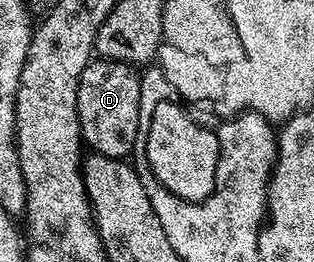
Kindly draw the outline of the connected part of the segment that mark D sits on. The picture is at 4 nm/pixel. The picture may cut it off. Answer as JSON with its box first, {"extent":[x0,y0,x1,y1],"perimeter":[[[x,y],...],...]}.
{"extent":[78,60,140,159],"perimeter":[[[93,60],[78,84],[78,120],[83,145],[89,151],[127,159],[135,151],[140,111],[140,74],[126,62]]]}

